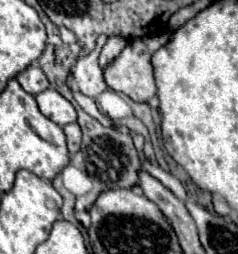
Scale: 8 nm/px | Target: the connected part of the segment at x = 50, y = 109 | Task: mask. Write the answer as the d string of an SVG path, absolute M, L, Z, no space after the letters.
M48 88L48 90L40 92L36 96L36 102L38 102L40 112L46 118L50 118L52 122L56 122L58 126L66 126L70 122L76 122L74 106L60 92L56 92L54 88Z

